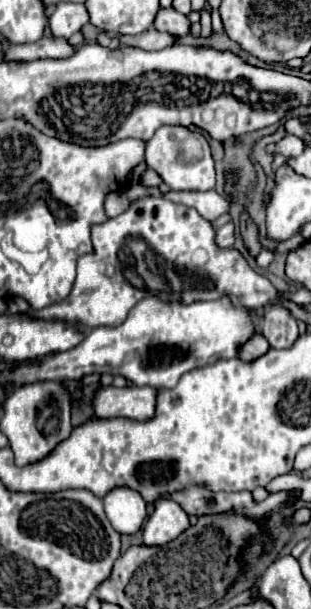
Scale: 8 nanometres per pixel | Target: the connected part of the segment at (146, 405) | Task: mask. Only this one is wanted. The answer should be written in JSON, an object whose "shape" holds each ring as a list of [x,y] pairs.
{"shape":[[[105,387],[97,393],[93,407],[101,419],[129,417],[137,421],[149,421],[155,417],[157,389],[151,387]]]}

